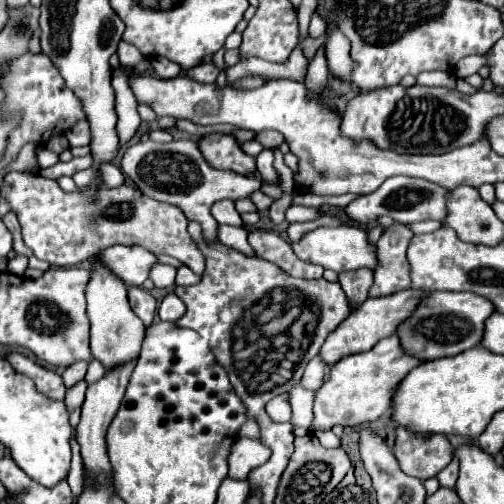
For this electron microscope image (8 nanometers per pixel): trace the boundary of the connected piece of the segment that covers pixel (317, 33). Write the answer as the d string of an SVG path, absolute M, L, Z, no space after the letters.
M314 12L312 14L312 20L310 20L310 36L312 38L320 38L320 36L324 36L324 32L326 32L324 18L318 18L318 14Z

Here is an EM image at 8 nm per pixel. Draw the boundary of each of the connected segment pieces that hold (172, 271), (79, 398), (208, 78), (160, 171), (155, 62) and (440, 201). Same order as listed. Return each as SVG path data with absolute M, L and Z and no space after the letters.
M154 264L150 268L150 280L154 282L156 288L168 288L174 284L174 276L176 276L176 268L174 266L166 266L166 264Z
M80 382L80 384L76 384L74 388L70 388L70 390L66 392L66 400L64 400L64 404L66 404L68 412L74 412L76 408L80 408L80 406L82 406L86 388L88 388L88 386L86 386L86 382Z
M204 62L204 64L188 70L188 76L194 76L194 80L198 80L198 82L216 82L218 74L220 74L220 70L214 62Z
M172 140L168 144L138 142L124 152L122 170L134 180L136 188L144 196L156 202L178 206L188 220L200 222L206 240L216 240L218 222L210 216L210 206L216 200L248 198L252 192L256 192L262 186L262 182L258 182L256 178L212 168L200 154L198 144L194 140Z
M152 56L152 58L148 58L148 60L150 60L150 66L152 66L154 74L160 76L160 78L172 78L172 76L178 76L178 74L182 72L180 64L170 62L170 60L164 58L164 56Z
M392 176L380 186L380 190L372 192L372 194L366 194L366 196L360 196L358 200L350 202L346 206L346 214L352 222L358 222L358 224L366 224L370 220L376 220L378 216L390 216L390 218L394 218L396 222L402 222L402 224L412 224L412 222L418 222L418 220L424 220L424 218L442 222L448 216L448 208L446 208L448 196L450 194L446 192L446 188L442 188L434 182L428 182L424 178Z

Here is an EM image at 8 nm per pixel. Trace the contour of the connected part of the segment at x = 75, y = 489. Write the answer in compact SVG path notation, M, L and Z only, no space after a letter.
M72 436L72 468L70 468L70 474L68 474L68 484L70 484L70 490L72 490L72 496L78 498L80 492L82 492L82 486L84 486L84 468L82 468L82 456L80 456L80 450L74 442L74 436Z

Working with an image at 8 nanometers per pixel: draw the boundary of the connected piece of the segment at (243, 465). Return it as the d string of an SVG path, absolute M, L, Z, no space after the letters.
M238 438L232 446L232 452L228 456L228 466L230 466L230 476L236 476L240 480L246 480L248 472L268 460L270 452L264 448L258 440L252 438Z

